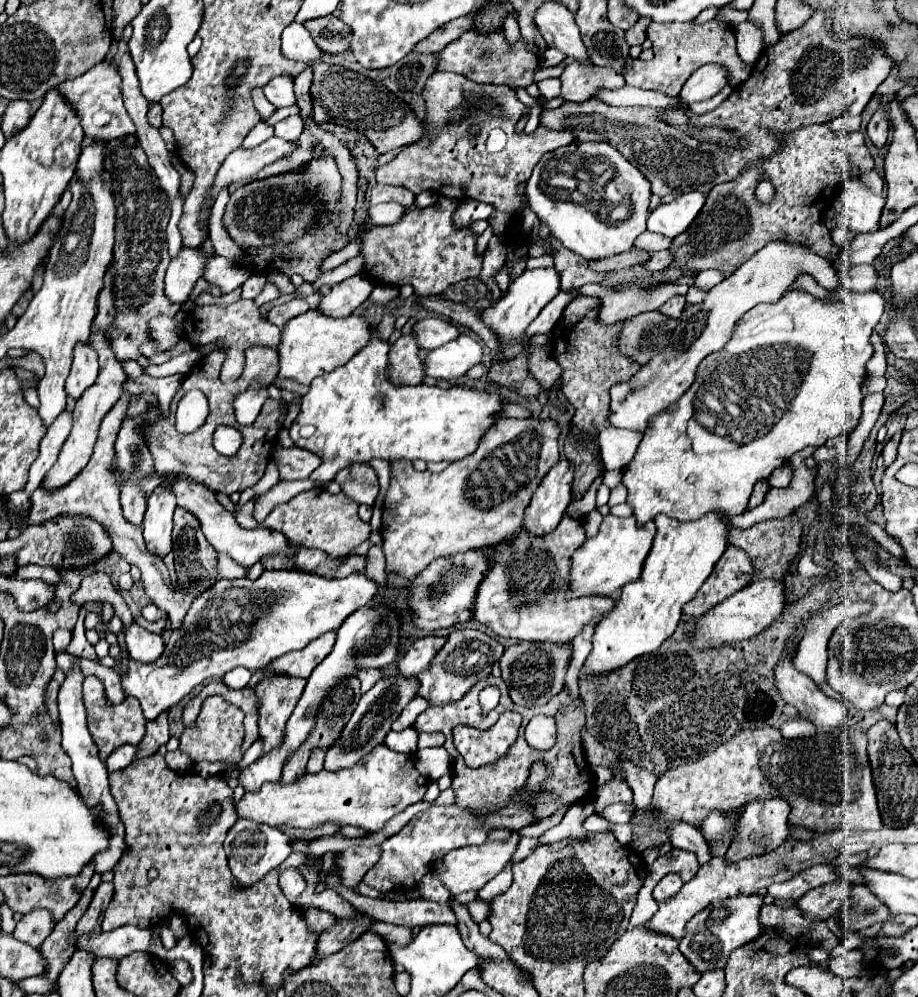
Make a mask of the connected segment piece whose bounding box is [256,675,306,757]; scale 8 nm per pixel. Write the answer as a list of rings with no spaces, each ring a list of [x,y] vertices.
[[[268,677],[264,679],[264,683],[260,683],[260,687],[256,687],[256,695],[260,699],[260,737],[262,737],[262,753],[260,757],[264,757],[268,751],[280,747],[280,743],[284,741],[284,729],[286,729],[286,721],[290,719],[302,691],[304,691],[306,681],[304,679],[286,679],[286,677]]]

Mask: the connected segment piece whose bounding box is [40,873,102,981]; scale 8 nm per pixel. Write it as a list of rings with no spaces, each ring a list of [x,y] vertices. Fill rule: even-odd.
[[[94,873],[92,881],[90,881],[90,885],[86,887],[86,891],[82,893],[78,905],[76,905],[72,911],[68,911],[66,919],[62,919],[62,921],[54,927],[54,931],[48,935],[48,939],[42,943],[40,953],[48,959],[48,975],[46,975],[48,979],[56,981],[58,975],[60,975],[60,971],[62,971],[62,967],[64,967],[64,963],[68,963],[68,959],[74,955],[76,949],[74,949],[74,943],[70,941],[68,933],[72,933],[72,931],[76,929],[76,923],[78,923],[78,921],[82,919],[82,915],[86,913],[86,909],[88,909],[88,905],[90,905],[90,901],[92,901],[92,895],[94,895],[94,891],[98,889],[100,881],[102,881],[102,875],[100,875],[100,873]]]

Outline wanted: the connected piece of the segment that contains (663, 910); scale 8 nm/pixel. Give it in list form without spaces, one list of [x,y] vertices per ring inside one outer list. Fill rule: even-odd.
[[[830,831],[830,833],[814,835],[810,841],[788,839],[776,851],[761,857],[744,859],[740,863],[726,863],[724,859],[712,859],[708,865],[700,867],[696,879],[684,883],[684,887],[674,897],[660,901],[658,911],[654,913],[654,917],[650,921],[644,923],[644,927],[648,931],[662,933],[672,939],[682,939],[688,919],[692,919],[692,915],[696,915],[704,907],[708,907],[708,903],[712,903],[716,899],[728,899],[728,897],[740,895],[740,893],[758,893],[760,889],[766,889],[773,883],[790,880],[802,869],[808,869],[818,863],[826,863],[832,857],[836,857],[840,847],[844,845],[844,837],[846,837],[844,831]]]

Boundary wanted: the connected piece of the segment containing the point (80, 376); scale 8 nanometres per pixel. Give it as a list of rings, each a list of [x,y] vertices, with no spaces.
[[[78,345],[74,351],[74,363],[66,379],[66,395],[70,399],[80,399],[80,395],[94,385],[98,377],[98,355],[88,345]]]

